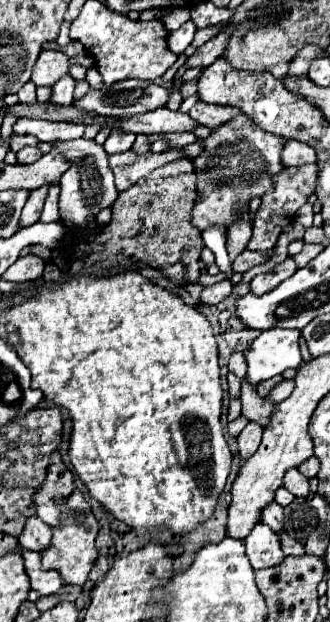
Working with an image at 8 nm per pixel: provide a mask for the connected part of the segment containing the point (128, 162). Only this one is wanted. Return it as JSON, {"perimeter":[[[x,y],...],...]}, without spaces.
{"perimeter":[[[183,147],[165,151],[165,153],[143,153],[137,155],[135,151],[125,151],[119,155],[111,155],[109,157],[109,167],[115,175],[115,185],[119,191],[129,189],[133,183],[137,183],[137,179],[149,175],[151,171],[155,171],[157,167],[173,161],[173,159],[183,159]]]}

